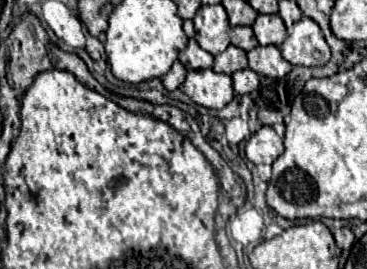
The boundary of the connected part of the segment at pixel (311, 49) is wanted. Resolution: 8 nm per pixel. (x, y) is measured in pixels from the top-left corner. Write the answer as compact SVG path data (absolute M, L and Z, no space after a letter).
M306 16L292 24L280 52L294 66L324 66L330 60L330 48L320 26Z

